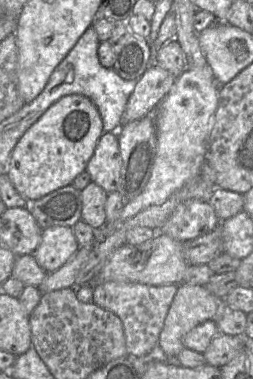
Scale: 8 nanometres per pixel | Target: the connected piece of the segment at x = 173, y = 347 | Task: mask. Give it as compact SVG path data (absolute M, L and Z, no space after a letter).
M178 284L158 342L168 358L177 358L184 348L184 336L197 325L213 319L221 301L205 286Z

